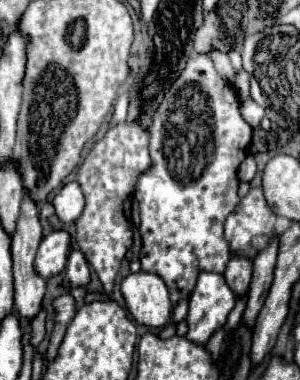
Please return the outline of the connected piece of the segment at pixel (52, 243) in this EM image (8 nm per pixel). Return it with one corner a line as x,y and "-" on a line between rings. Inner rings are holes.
52,231
50,235
46,235
34,259
36,273
44,279
58,275
66,267
68,251
70,251
70,235
66,231

